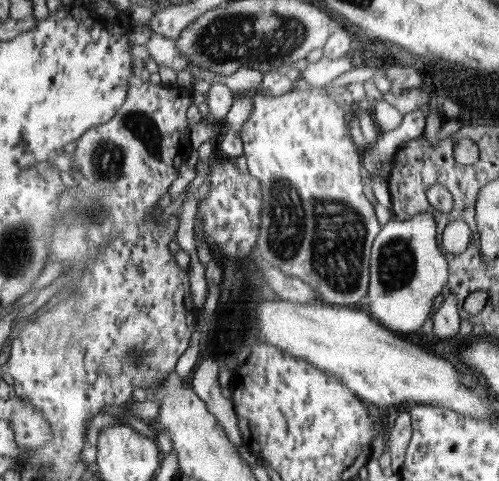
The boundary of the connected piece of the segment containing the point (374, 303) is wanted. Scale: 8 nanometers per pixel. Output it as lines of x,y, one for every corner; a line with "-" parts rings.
429,213
407,220
389,220
377,234
372,251
372,283
366,304
372,317
377,317
393,331
417,331
427,321
433,297
437,297
449,279
450,262
437,247
438,226

